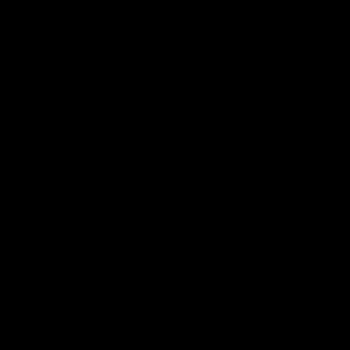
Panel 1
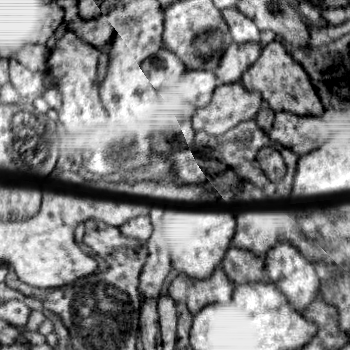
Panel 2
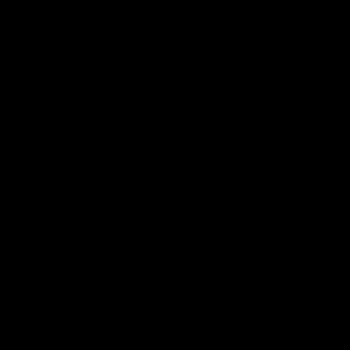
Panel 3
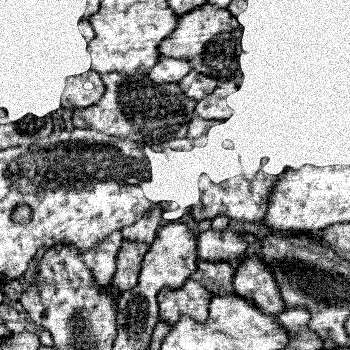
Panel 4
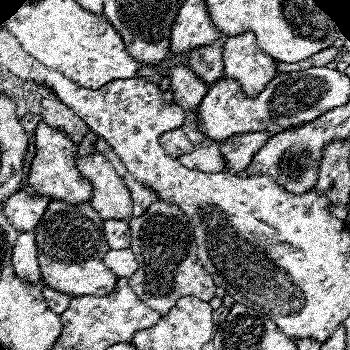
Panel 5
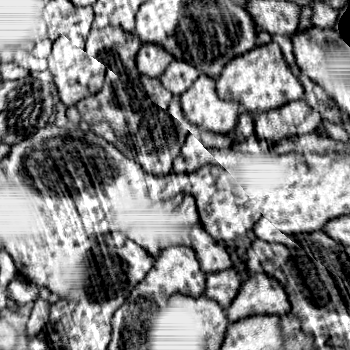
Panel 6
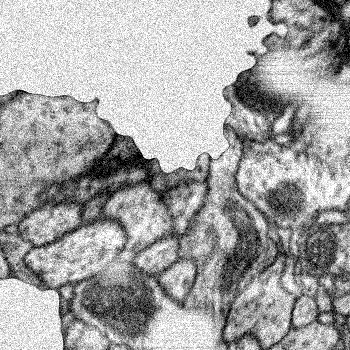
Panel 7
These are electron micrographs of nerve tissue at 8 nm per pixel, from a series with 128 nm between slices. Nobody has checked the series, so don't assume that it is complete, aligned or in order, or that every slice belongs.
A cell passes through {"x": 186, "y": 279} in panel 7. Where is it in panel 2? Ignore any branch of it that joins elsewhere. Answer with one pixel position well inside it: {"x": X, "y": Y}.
{"x": 163, "y": 71}

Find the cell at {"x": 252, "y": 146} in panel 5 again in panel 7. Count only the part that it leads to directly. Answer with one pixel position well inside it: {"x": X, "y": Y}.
{"x": 231, "y": 238}

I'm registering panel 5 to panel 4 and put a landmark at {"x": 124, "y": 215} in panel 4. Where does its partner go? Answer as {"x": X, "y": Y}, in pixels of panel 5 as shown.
{"x": 224, "y": 174}

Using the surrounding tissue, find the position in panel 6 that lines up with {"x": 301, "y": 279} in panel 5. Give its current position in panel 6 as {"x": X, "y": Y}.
{"x": 42, "y": 205}

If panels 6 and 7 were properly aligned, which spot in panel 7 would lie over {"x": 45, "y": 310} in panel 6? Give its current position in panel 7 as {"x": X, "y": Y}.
{"x": 336, "y": 72}

